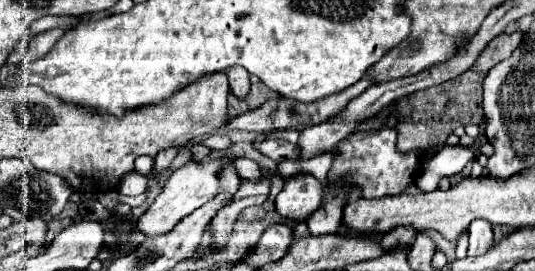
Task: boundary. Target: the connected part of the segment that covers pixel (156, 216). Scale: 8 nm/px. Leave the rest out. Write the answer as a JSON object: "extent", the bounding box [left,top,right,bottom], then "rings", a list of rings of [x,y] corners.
{"extent":[137,158,241,238],"rings":[[[217,158],[217,160],[209,160],[209,162],[187,162],[183,168],[175,170],[167,178],[163,192],[155,198],[155,202],[147,208],[147,212],[139,216],[137,228],[149,238],[167,234],[177,226],[179,220],[183,220],[187,214],[191,214],[193,210],[197,210],[199,206],[209,202],[215,194],[219,194],[221,190],[235,192],[239,188],[239,184],[241,184],[241,178],[233,168],[233,160],[229,160],[229,158]]]}

